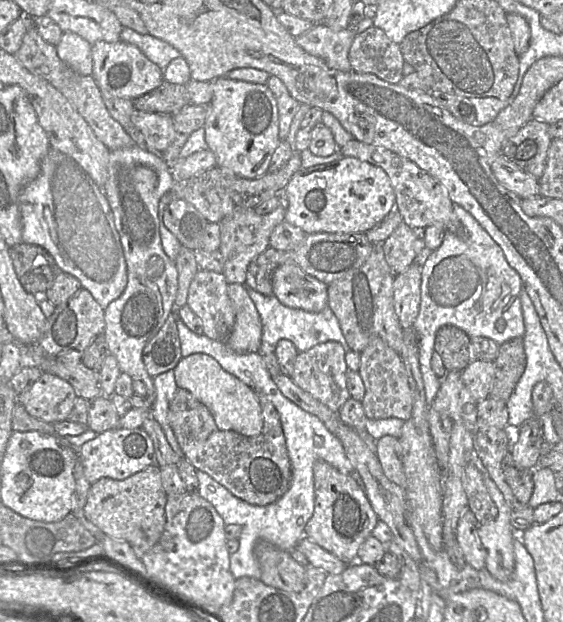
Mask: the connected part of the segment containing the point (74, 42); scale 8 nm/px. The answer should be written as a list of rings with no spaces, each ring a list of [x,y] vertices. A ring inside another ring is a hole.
[[[63,32],[56,45],[57,55],[73,71],[91,76],[93,70],[92,44],[73,32]]]

